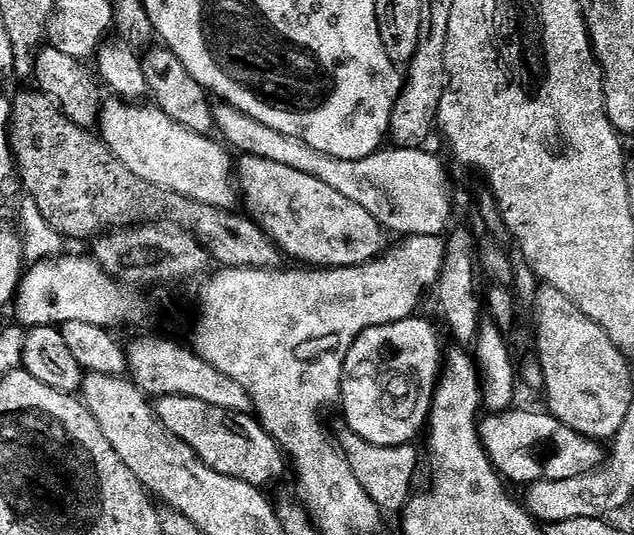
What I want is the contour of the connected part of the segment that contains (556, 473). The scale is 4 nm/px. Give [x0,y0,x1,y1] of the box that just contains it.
[480,410,606,485]

